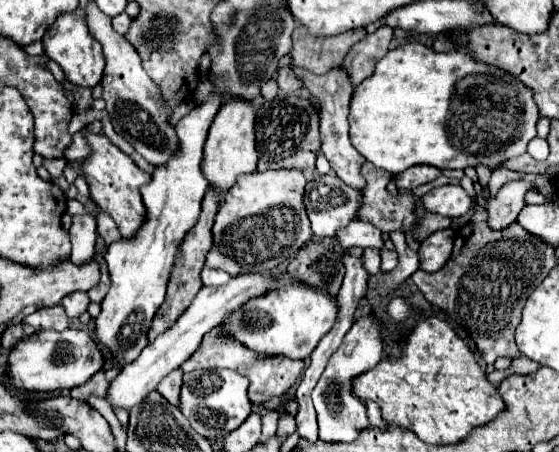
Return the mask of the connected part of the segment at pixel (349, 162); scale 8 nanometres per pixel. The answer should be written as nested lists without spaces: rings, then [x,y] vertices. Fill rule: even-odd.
[[[295,66],[287,74],[285,74],[285,68],[279,68],[279,72],[277,72],[277,86],[285,94],[291,94],[291,92],[297,92],[297,90],[305,88],[311,96],[315,96],[321,102],[321,110],[319,110],[319,116],[321,116],[321,124],[319,124],[321,152],[329,160],[331,170],[347,186],[351,186],[357,192],[363,192],[365,178],[361,176],[361,166],[363,166],[365,158],[353,148],[353,144],[349,140],[349,122],[347,122],[347,116],[349,116],[349,104],[351,104],[351,96],[353,96],[353,86],[349,82],[347,72],[343,72],[341,68],[335,68],[333,72],[317,76],[317,74],[303,74],[303,70],[295,68]]]

